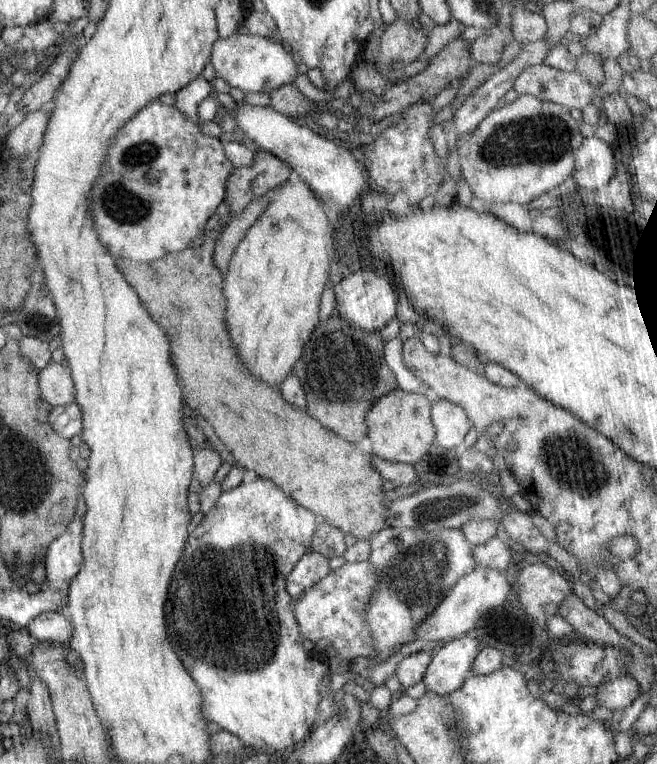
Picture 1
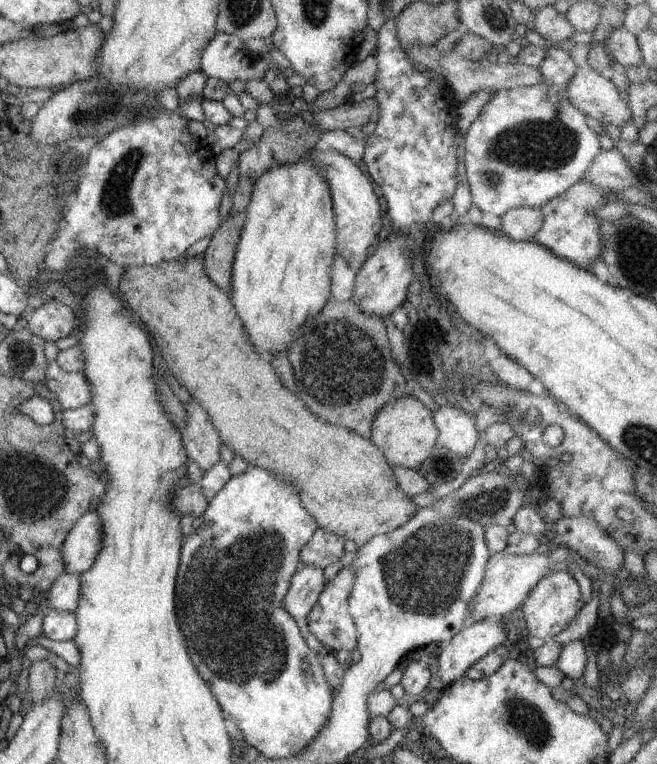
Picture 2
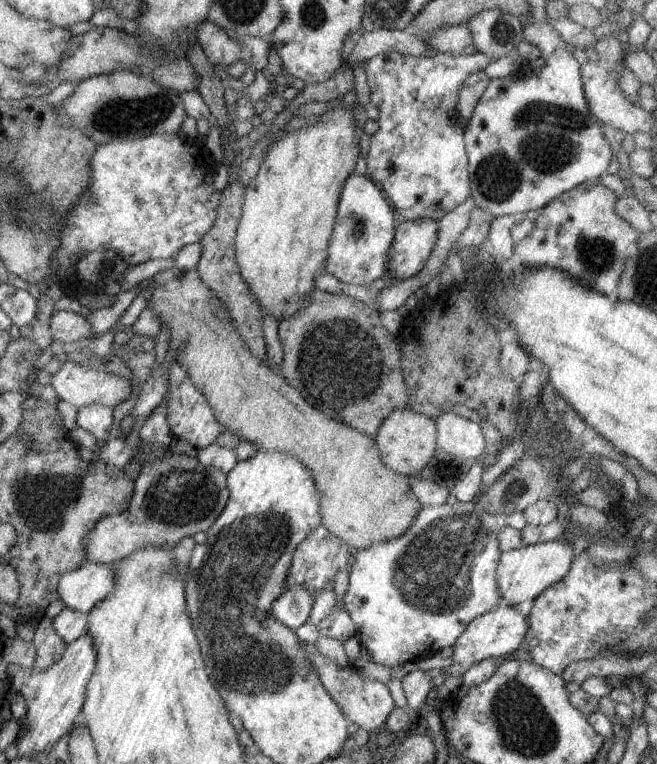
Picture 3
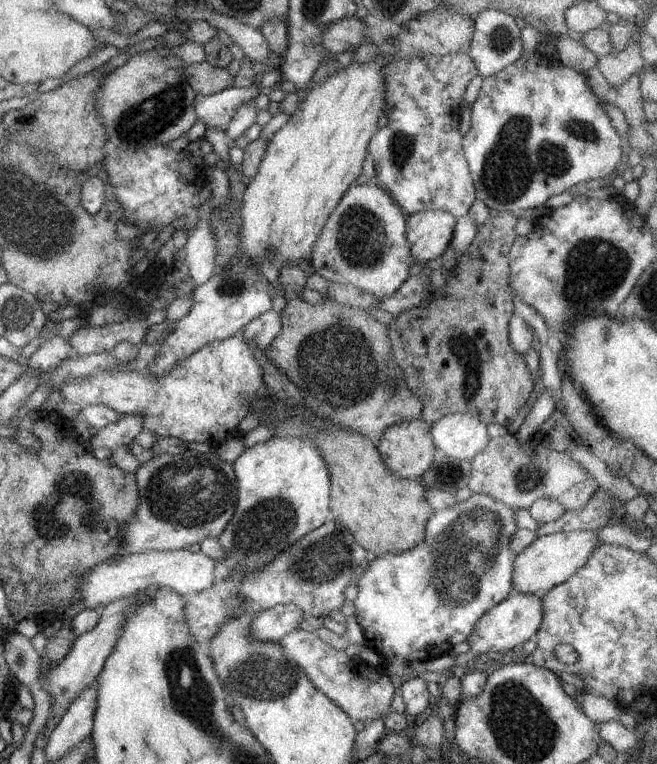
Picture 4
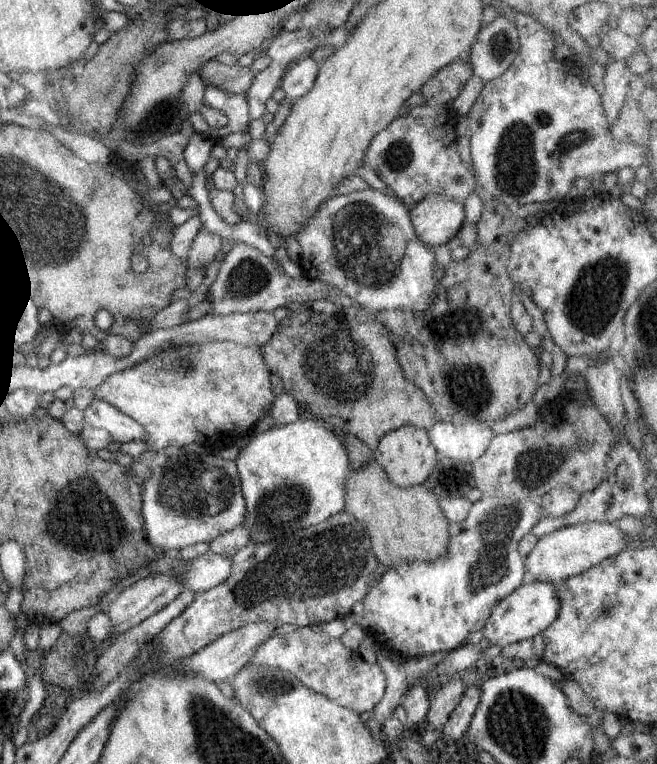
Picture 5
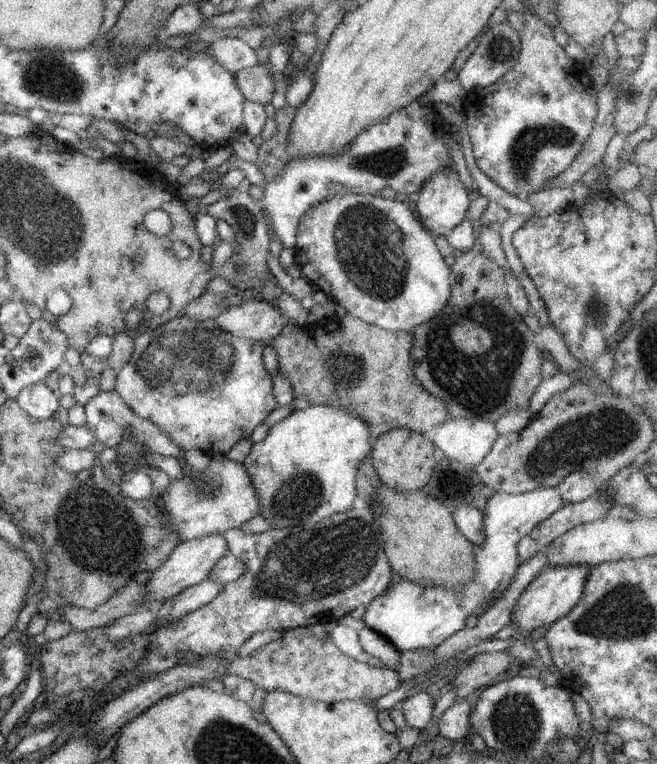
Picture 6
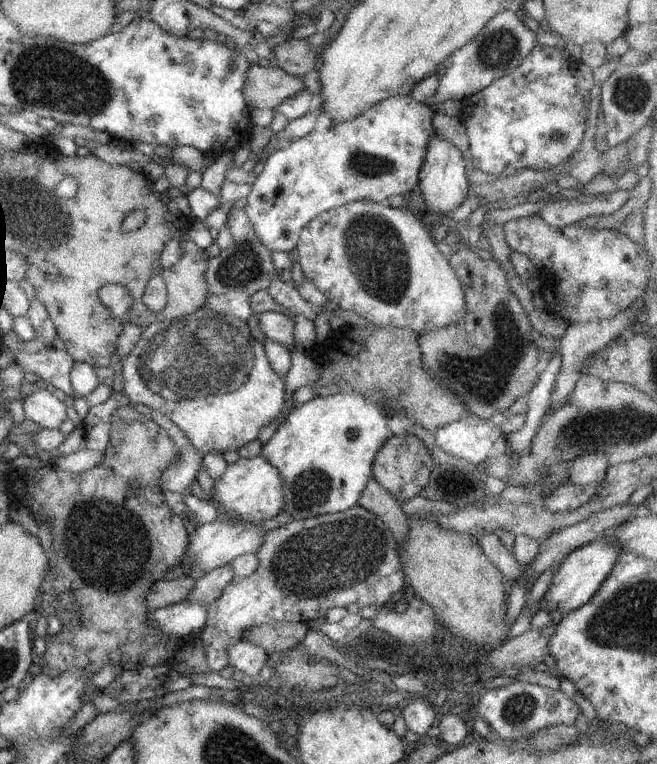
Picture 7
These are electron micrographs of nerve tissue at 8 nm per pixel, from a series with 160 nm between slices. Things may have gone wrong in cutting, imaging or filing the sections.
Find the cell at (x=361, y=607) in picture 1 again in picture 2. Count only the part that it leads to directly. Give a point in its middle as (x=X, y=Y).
(x=331, y=621)

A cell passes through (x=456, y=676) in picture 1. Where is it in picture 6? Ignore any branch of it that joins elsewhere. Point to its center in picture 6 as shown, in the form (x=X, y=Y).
(x=552, y=595)

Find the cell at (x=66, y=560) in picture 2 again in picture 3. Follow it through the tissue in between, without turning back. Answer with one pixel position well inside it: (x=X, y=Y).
(x=175, y=497)

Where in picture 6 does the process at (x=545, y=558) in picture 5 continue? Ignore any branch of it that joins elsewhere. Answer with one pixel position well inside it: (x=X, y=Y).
(x=592, y=544)

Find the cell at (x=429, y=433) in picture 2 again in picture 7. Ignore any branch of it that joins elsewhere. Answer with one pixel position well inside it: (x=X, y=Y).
(x=404, y=465)

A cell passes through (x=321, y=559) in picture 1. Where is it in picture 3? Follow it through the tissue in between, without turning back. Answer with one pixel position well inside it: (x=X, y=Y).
(x=293, y=608)

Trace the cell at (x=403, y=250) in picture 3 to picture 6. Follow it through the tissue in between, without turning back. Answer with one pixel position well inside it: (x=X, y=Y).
(x=444, y=203)

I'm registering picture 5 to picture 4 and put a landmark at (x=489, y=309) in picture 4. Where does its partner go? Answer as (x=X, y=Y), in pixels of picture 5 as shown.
(x=489, y=309)

